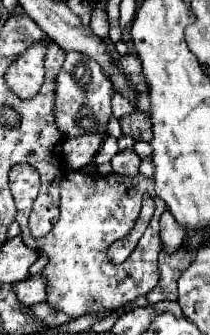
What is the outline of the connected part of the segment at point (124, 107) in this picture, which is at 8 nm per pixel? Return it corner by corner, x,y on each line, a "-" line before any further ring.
113,93
113,101
111,101
113,105
111,105
111,109
113,109
113,115
117,117
117,119
121,119
121,117
125,117
125,115
129,115
135,107
133,107
133,103
125,97
123,99
123,95
121,93

